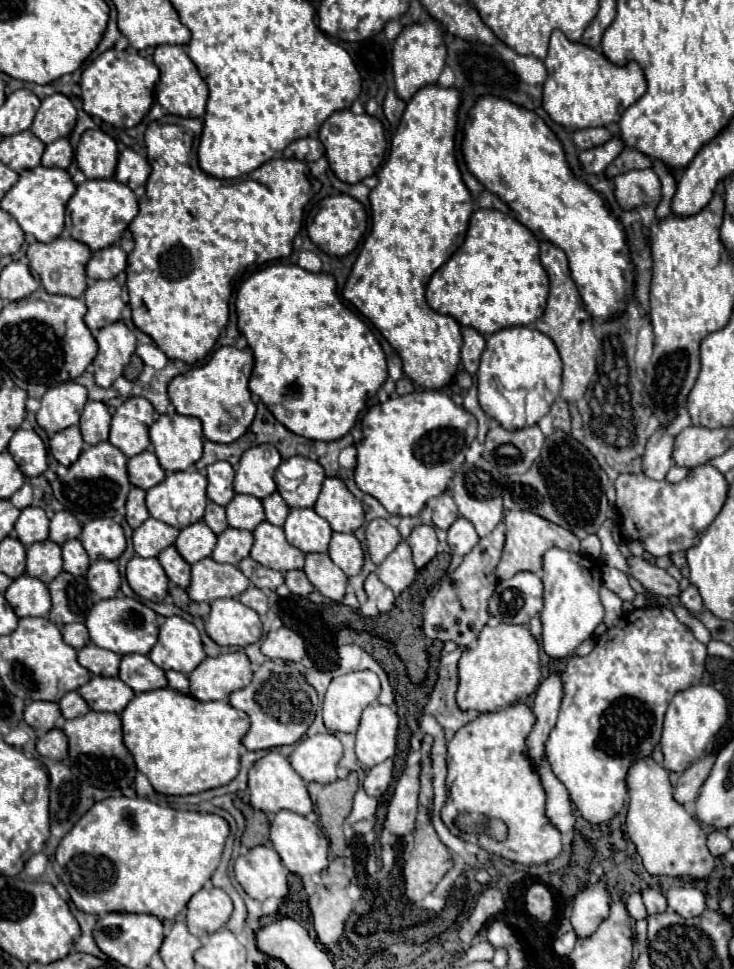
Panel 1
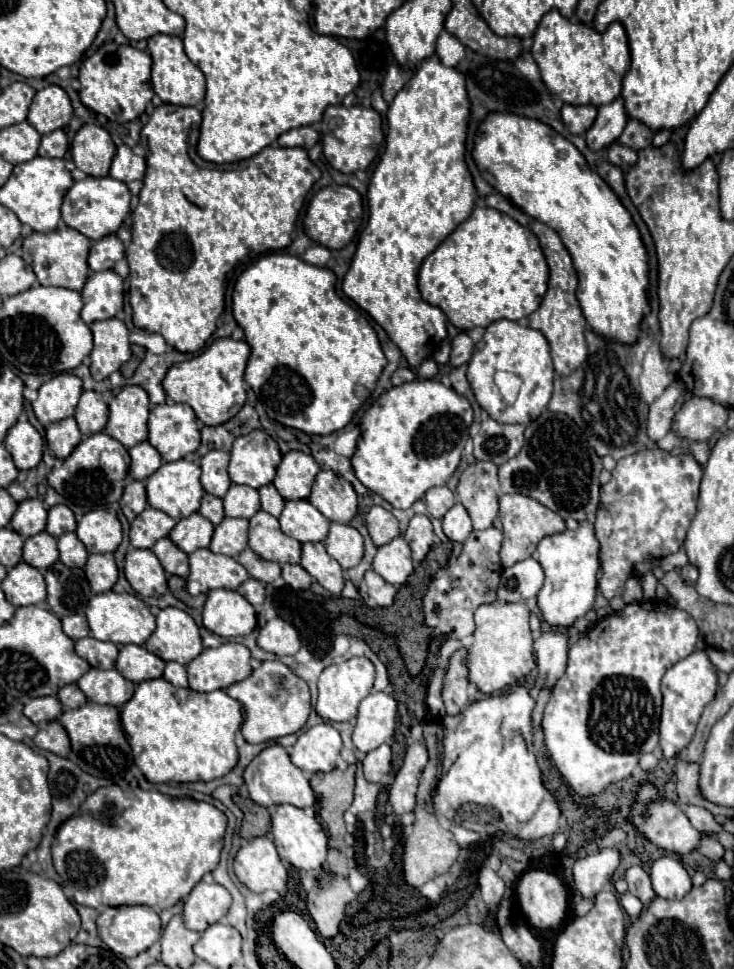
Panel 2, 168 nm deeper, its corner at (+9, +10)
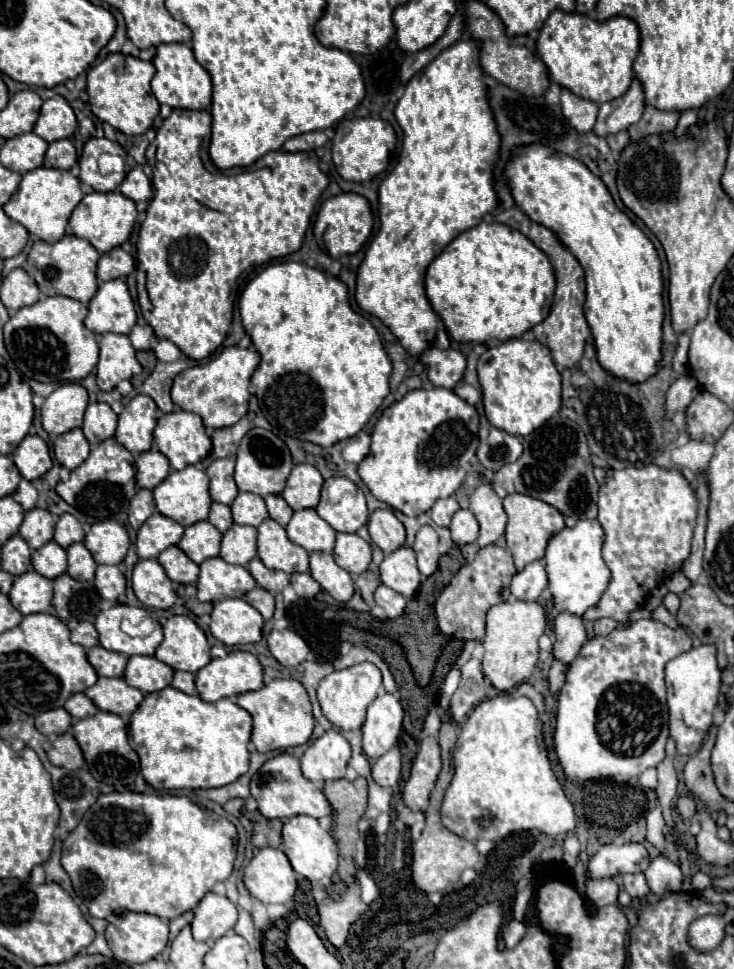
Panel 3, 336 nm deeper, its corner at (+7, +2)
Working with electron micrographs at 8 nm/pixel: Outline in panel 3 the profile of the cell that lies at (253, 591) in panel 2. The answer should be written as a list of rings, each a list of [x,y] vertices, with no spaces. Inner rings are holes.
[[[255,587],[253,591],[249,591],[249,593],[245,595],[245,601],[247,601],[249,605],[253,605],[253,607],[263,615],[263,619],[265,619],[265,621],[269,621],[269,619],[271,619],[273,609],[275,609],[273,593],[269,593],[269,591],[261,589],[261,587]]]

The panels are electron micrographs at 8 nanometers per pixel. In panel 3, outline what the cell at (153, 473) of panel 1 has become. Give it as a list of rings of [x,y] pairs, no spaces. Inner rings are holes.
[[[149,449],[137,457],[137,487],[153,489],[157,487],[169,473],[169,461],[161,451]]]

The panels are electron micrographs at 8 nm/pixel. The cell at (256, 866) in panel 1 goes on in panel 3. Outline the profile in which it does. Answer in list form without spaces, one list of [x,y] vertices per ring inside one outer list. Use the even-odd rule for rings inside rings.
[[[259,849],[243,871],[247,891],[261,903],[287,903],[297,891],[295,871],[281,849]]]

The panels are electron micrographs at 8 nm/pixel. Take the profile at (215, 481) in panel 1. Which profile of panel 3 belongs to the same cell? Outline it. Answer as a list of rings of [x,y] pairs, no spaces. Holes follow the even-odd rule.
[[[215,459],[207,469],[207,477],[209,477],[209,493],[211,499],[223,505],[231,505],[233,499],[237,497],[239,489],[233,481],[233,467],[235,461],[231,459]]]

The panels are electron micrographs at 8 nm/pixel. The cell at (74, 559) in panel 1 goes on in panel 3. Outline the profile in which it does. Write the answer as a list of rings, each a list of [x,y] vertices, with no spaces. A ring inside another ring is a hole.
[[[73,543],[67,547],[67,573],[73,575],[73,579],[81,581],[91,581],[97,569],[97,563],[93,561],[91,553],[83,543]]]

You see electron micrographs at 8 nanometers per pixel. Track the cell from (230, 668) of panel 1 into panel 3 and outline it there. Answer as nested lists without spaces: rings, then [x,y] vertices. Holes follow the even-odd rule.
[[[231,651],[223,659],[211,659],[195,673],[195,689],[203,701],[219,701],[263,687],[263,667],[253,653]]]

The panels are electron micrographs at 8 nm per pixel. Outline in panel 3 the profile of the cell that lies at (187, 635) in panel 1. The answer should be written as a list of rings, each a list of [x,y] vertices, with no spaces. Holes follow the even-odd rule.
[[[173,615],[163,625],[163,633],[165,639],[157,647],[155,657],[167,663],[171,669],[197,673],[211,661],[205,633],[193,619],[185,615]]]

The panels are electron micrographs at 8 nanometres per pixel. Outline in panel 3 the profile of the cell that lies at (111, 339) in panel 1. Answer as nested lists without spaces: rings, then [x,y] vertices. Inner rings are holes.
[[[105,333],[99,337],[99,363],[97,385],[103,391],[115,389],[115,385],[131,375],[141,373],[141,365],[135,359],[135,349],[127,335]]]

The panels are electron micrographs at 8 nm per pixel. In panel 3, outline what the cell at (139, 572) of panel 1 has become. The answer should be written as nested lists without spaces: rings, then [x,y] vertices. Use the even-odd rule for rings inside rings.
[[[139,559],[133,567],[131,583],[137,599],[147,607],[169,609],[177,599],[173,583],[157,559]]]

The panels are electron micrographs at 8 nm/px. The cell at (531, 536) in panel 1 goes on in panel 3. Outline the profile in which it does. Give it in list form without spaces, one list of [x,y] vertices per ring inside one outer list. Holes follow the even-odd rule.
[[[517,493],[507,495],[503,499],[503,507],[509,517],[507,531],[505,531],[507,551],[513,555],[517,571],[523,571],[531,561],[537,561],[545,555],[547,541],[553,537],[553,533],[559,533],[565,527],[563,515],[555,507],[549,507],[547,503],[541,503],[539,499],[533,499],[529,495],[517,495]]]

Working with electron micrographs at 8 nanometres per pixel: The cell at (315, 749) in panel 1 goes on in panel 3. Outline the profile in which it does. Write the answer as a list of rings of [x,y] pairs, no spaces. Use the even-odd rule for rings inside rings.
[[[335,729],[315,739],[301,757],[301,771],[313,783],[345,777],[345,767],[351,755],[349,741]]]

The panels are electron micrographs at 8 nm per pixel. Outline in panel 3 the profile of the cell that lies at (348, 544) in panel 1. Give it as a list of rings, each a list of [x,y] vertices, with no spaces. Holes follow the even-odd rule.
[[[337,533],[333,559],[351,575],[363,573],[371,563],[371,547],[355,533]]]

